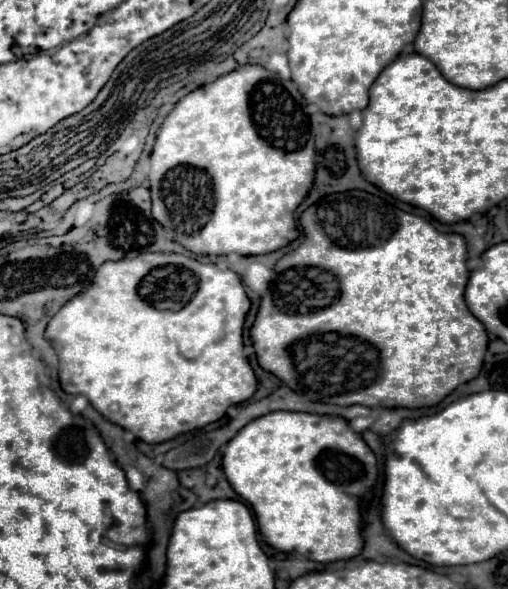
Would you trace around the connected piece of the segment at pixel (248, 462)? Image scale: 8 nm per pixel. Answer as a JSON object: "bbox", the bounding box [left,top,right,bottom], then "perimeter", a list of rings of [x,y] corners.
{"bbox":[221,410,377,562],"perimeter":[[[285,410],[269,412],[245,424],[227,442],[221,464],[231,488],[253,508],[265,544],[281,552],[297,552],[317,562],[347,560],[361,552],[359,500],[365,500],[377,480],[377,460],[345,418]]]}

